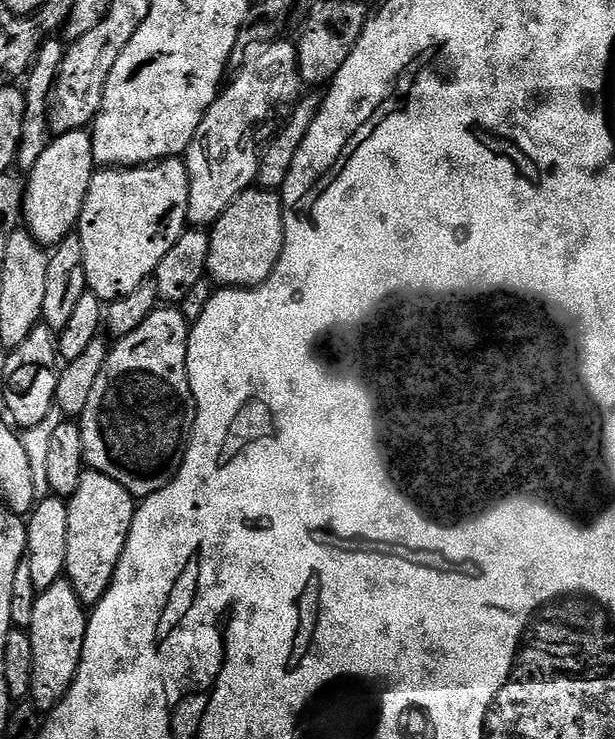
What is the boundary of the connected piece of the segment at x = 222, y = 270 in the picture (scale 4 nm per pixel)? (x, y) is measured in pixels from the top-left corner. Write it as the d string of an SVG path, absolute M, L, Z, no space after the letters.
M253 186L246 189L218 218L216 224L211 225L210 254L208 255L207 275L220 288L256 288L270 278L274 266L278 266L280 255L284 249L284 201L279 191Z

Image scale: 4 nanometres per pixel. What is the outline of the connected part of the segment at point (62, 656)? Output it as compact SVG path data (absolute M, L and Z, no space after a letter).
M67 578L54 582L52 586L43 589L37 595L34 602L34 618L30 618L30 626L26 631L33 647L33 676L30 700L41 713L51 713L74 682L82 658L82 646L86 642L88 618L89 613L86 611L86 605L80 601L74 586Z

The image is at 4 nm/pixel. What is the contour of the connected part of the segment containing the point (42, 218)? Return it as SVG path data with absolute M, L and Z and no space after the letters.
M84 130L56 136L49 144L46 154L42 154L38 162L34 162L31 172L26 176L23 223L38 243L55 246L67 236L73 235L80 223L82 206L90 190L95 164L92 138Z

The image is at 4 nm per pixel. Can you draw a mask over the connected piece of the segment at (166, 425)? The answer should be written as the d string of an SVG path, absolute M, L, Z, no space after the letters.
M158 306L130 334L119 337L111 345L102 374L94 378L94 391L86 410L78 417L82 434L85 465L91 471L114 478L132 496L143 498L162 490L175 478L184 460L188 437L196 421L196 399L188 377L188 333L190 321L176 306Z

